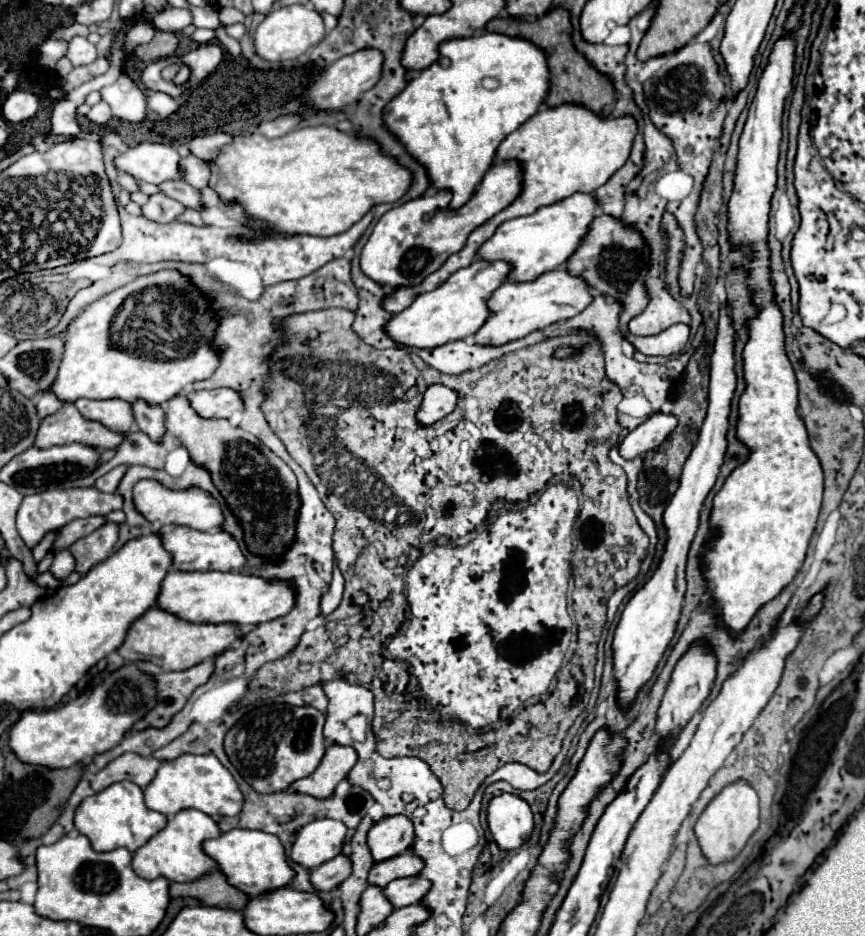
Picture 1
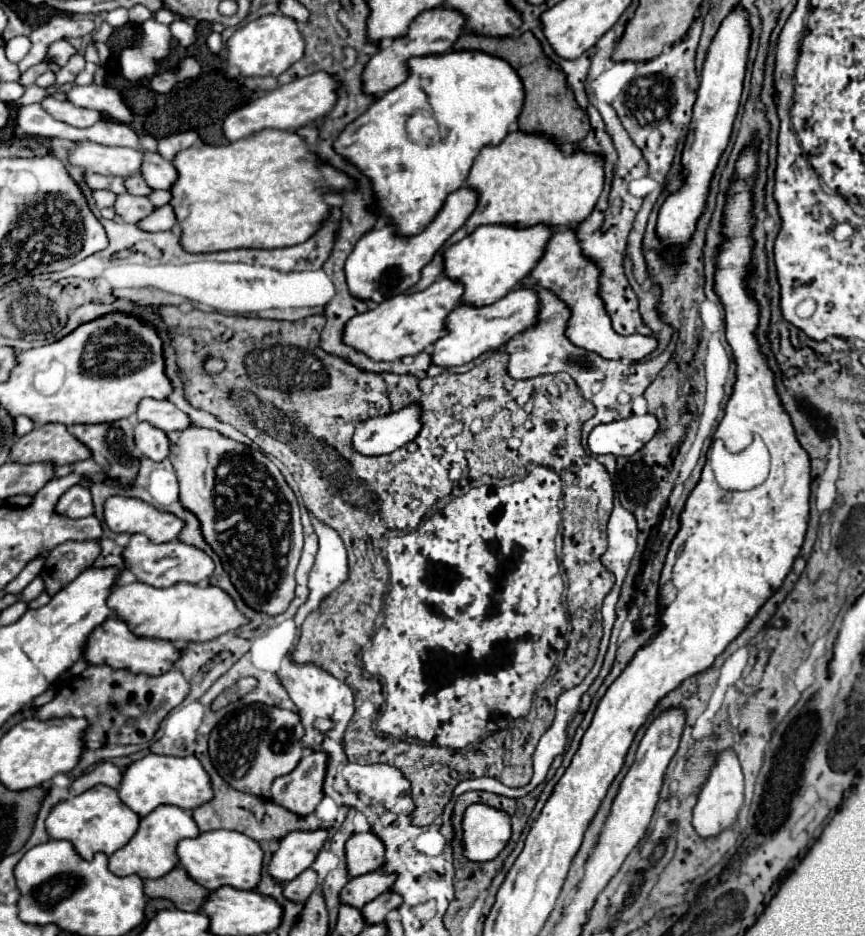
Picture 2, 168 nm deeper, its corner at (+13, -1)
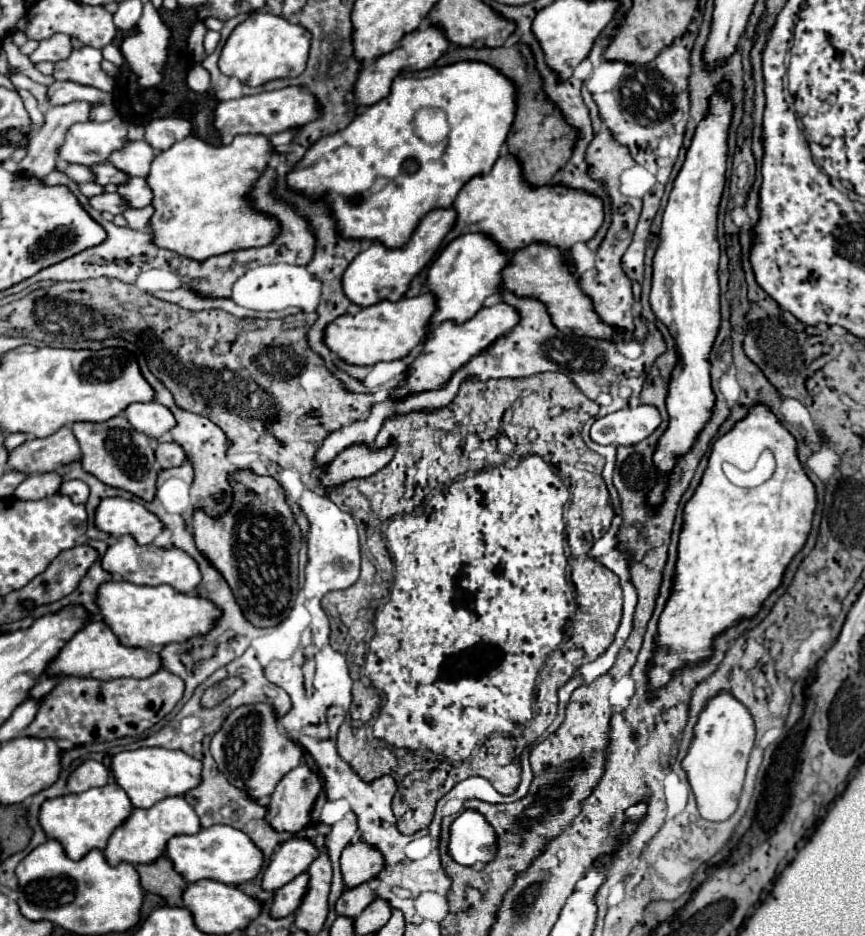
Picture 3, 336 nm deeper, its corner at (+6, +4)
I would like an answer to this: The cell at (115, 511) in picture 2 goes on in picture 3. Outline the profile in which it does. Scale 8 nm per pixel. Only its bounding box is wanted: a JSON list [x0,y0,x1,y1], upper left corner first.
[94,497,164,545]

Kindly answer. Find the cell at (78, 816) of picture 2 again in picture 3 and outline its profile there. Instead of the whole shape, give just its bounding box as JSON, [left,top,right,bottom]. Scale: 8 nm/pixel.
[40,783,132,861]

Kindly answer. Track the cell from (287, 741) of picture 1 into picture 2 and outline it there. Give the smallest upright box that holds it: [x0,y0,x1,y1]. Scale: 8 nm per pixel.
[209,704,303,798]

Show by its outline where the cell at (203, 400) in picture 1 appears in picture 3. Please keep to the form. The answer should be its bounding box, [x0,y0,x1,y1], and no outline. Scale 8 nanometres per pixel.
[122,401,176,439]

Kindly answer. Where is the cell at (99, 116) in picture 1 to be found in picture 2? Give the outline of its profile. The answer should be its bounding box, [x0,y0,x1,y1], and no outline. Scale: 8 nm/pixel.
[41,98,101,128]

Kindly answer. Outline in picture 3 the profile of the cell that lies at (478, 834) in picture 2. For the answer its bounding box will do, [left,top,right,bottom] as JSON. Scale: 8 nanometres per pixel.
[448,809,496,867]

